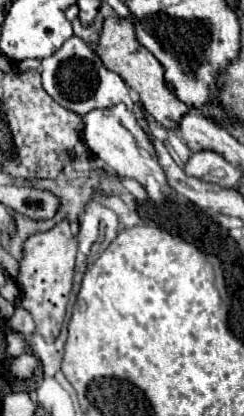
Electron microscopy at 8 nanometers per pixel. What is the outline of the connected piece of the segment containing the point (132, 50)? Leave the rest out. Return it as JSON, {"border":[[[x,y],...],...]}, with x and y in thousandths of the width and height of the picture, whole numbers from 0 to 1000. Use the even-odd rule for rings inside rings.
{"border":[[[447,38],[422,53],[422,67],[406,77],[406,101],[398,101],[398,120],[389,130],[414,139],[422,159],[480,173],[537,216],[553,216],[586,245],[586,260],[668,303],[684,308],[717,308],[734,303],[742,279],[775,264],[775,255],[758,255],[750,245],[734,245],[709,226],[709,216],[693,216],[668,197],[668,159],[635,144],[635,135],[619,125],[602,125],[602,115],[586,115],[553,82],[545,82],[545,58],[520,43],[480,43],[480,38]]]}

